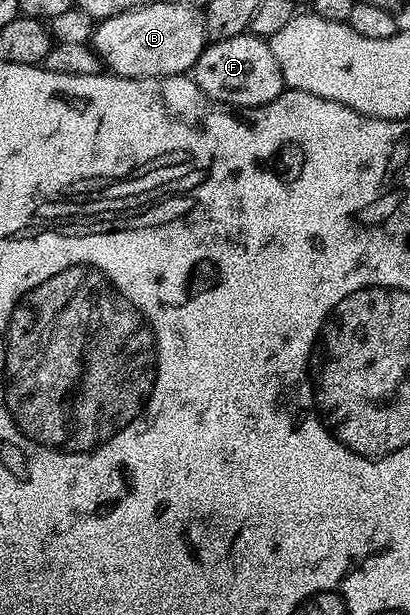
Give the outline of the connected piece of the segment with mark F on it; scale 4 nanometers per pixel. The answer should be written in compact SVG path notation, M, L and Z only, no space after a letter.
M252 32L210 41L193 65L191 77L208 98L228 106L266 106L287 89L275 52L266 39Z

